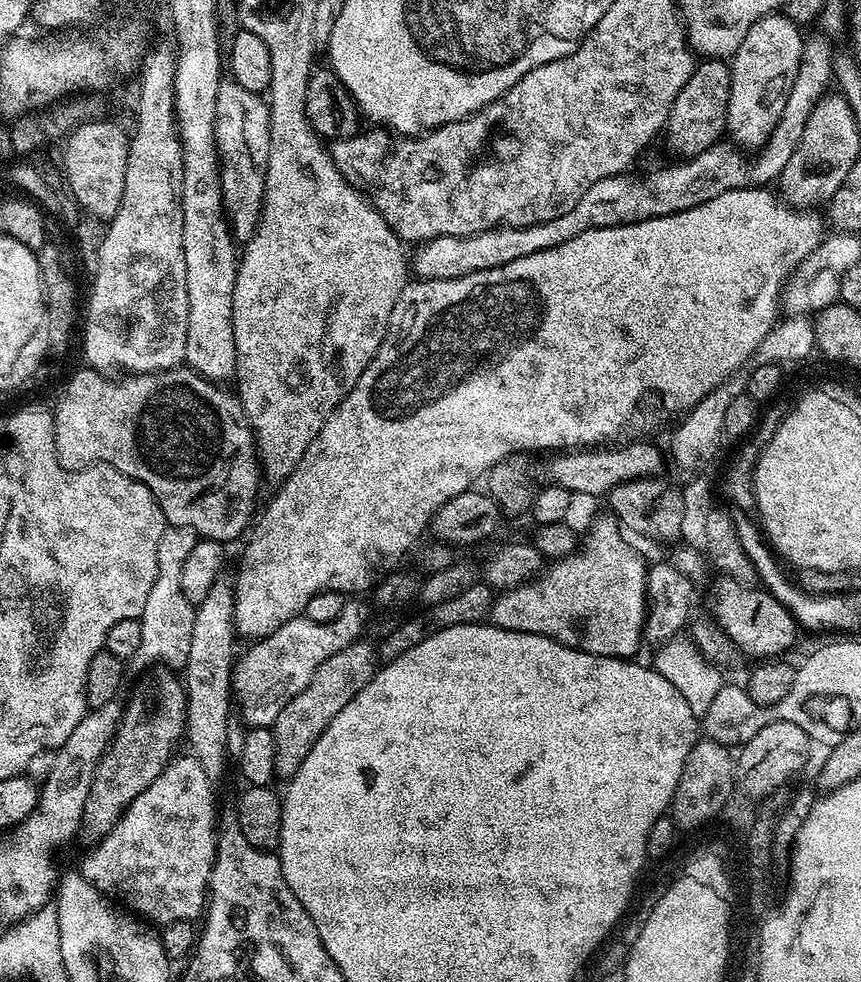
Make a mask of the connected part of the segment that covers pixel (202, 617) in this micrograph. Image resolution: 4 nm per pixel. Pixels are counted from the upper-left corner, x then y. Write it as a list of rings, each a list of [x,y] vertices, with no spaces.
[[[227,579],[216,580],[206,598],[196,606],[194,630],[191,631],[190,654],[184,665],[185,693],[188,697],[188,719],[186,721],[186,742],[190,744],[189,753],[203,766],[206,776],[212,783],[220,782],[226,768],[228,756],[228,714],[234,693],[232,691],[232,670],[235,667],[236,653],[234,648],[238,636],[235,631],[235,591]]]

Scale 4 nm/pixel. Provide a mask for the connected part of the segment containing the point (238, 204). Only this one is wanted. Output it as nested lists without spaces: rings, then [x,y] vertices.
[[[221,79],[214,134],[216,135],[216,150],[220,153],[222,161],[222,183],[226,191],[224,203],[227,205],[226,214],[230,219],[230,228],[237,237],[248,238],[256,231],[256,224],[262,218],[264,177],[257,163],[253,162],[248,154],[243,141],[242,122],[240,121],[243,112],[239,102],[236,101],[236,96],[240,96],[243,90],[235,79]]]

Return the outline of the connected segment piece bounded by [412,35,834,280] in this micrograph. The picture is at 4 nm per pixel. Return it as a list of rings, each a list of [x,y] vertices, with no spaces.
[[[808,36],[804,41],[804,53],[802,62],[798,66],[798,78],[794,78],[794,86],[790,90],[790,98],[786,98],[786,110],[782,110],[782,118],[774,126],[774,130],[768,136],[764,147],[755,153],[753,160],[744,160],[732,153],[733,145],[728,142],[721,142],[702,150],[702,154],[691,156],[683,162],[676,162],[673,168],[664,168],[657,176],[652,177],[646,184],[635,180],[632,174],[621,174],[602,178],[602,182],[594,182],[578,202],[570,210],[558,214],[554,219],[537,221],[535,224],[521,225],[520,228],[508,228],[512,226],[497,226],[490,231],[480,232],[478,235],[462,236],[438,236],[433,240],[421,243],[414,256],[412,257],[413,273],[421,279],[437,279],[448,277],[460,277],[467,273],[476,272],[479,269],[494,268],[499,264],[517,260],[520,257],[529,256],[532,253],[541,252],[561,245],[562,242],[570,242],[578,234],[588,232],[592,228],[613,228],[619,224],[634,224],[638,219],[638,214],[655,214],[666,216],[669,212],[691,208],[693,204],[702,204],[704,201],[714,198],[723,192],[729,192],[734,185],[736,186],[768,186],[779,181],[782,170],[786,170],[786,162],[794,158],[794,150],[801,148],[802,134],[806,127],[807,119],[810,118],[816,103],[820,97],[829,91],[828,83],[833,83],[832,59],[834,48],[824,36]]]

